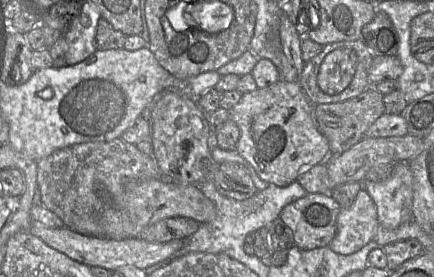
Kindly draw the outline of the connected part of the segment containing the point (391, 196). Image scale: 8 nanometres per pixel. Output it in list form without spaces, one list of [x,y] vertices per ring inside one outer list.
[[[398,163],[391,176],[383,182],[365,182],[363,188],[375,203],[379,224],[387,230],[394,230],[401,224],[414,219],[413,175],[408,163]]]

